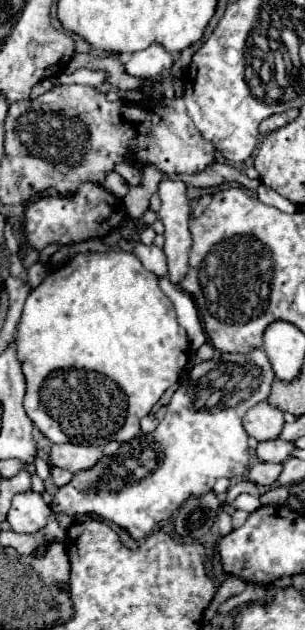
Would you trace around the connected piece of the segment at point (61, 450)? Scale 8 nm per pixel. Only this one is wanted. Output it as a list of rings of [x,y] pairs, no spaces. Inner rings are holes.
[[[51,445],[51,461],[53,465],[71,471],[73,475],[85,469],[91,469],[95,463],[103,459],[103,451],[95,445]]]

